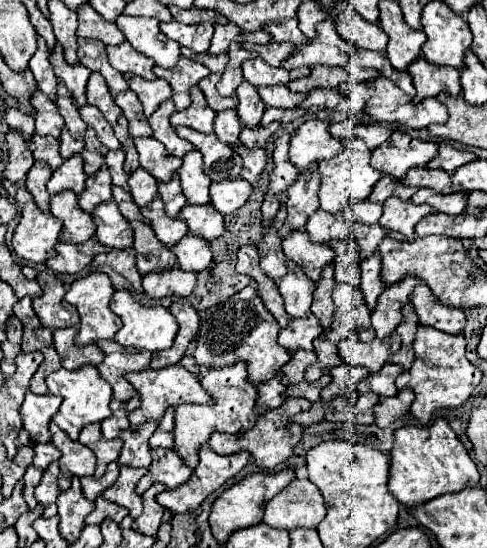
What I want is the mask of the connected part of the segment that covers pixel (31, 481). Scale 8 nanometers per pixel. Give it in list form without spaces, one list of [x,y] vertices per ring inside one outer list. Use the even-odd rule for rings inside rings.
[[[30,466],[30,468],[26,470],[26,474],[24,474],[24,490],[22,490],[28,508],[36,508],[36,506],[38,506],[38,502],[34,500],[34,488],[38,486],[40,480],[42,480],[42,470]]]

